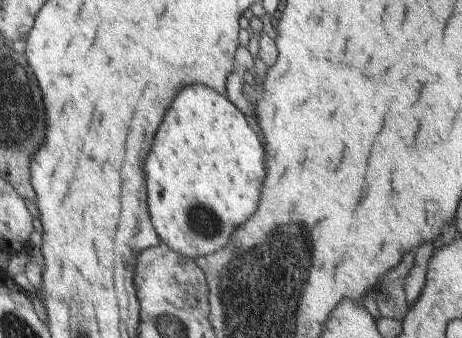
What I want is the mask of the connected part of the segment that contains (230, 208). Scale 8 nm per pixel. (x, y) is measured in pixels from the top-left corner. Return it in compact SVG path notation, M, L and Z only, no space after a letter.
M192 85L168 111L160 135L156 135L156 151L148 159L148 203L152 203L152 223L160 231L160 242L175 253L196 259L222 249L228 235L242 225L258 205L262 185L262 147L254 131L246 125L236 107L208 87Z

